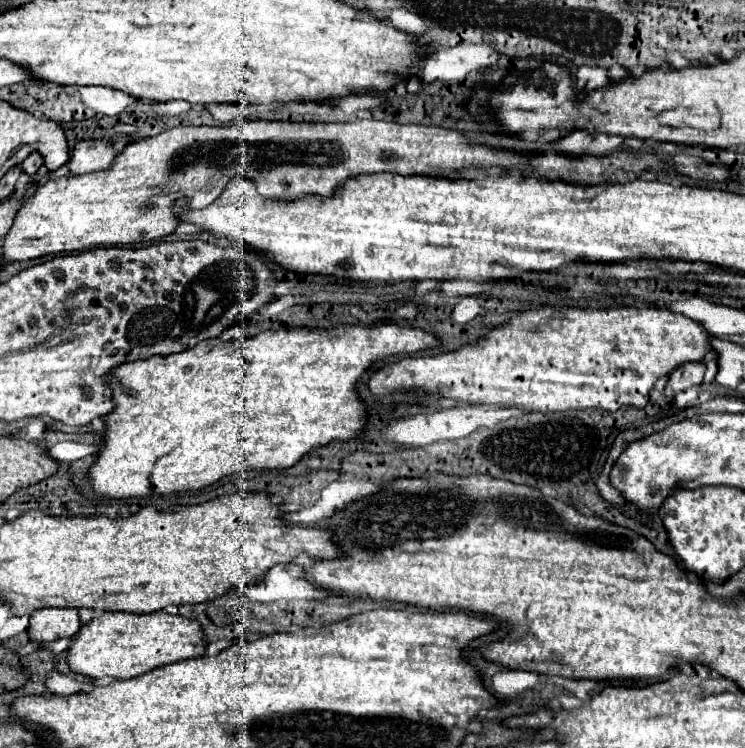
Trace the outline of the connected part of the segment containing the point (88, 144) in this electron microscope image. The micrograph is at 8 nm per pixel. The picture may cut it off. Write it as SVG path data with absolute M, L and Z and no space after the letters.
M80 140L72 148L69 160L72 174L86 174L100 168L108 168L108 164L114 160L116 152L110 142L106 140Z

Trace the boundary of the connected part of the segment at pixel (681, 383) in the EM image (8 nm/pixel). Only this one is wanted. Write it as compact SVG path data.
M686 362L686 364L678 366L676 370L672 370L670 384L672 384L674 392L688 390L694 384L702 384L704 372L706 372L706 364L704 362Z

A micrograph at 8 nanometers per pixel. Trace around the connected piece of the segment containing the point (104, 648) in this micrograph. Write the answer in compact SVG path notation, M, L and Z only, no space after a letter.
M158 610L152 614L132 612L104 612L100 618L84 624L72 640L66 662L72 672L90 678L136 678L154 668L180 662L186 658L198 658L206 654L206 642L202 640L202 628L180 614L168 614Z

